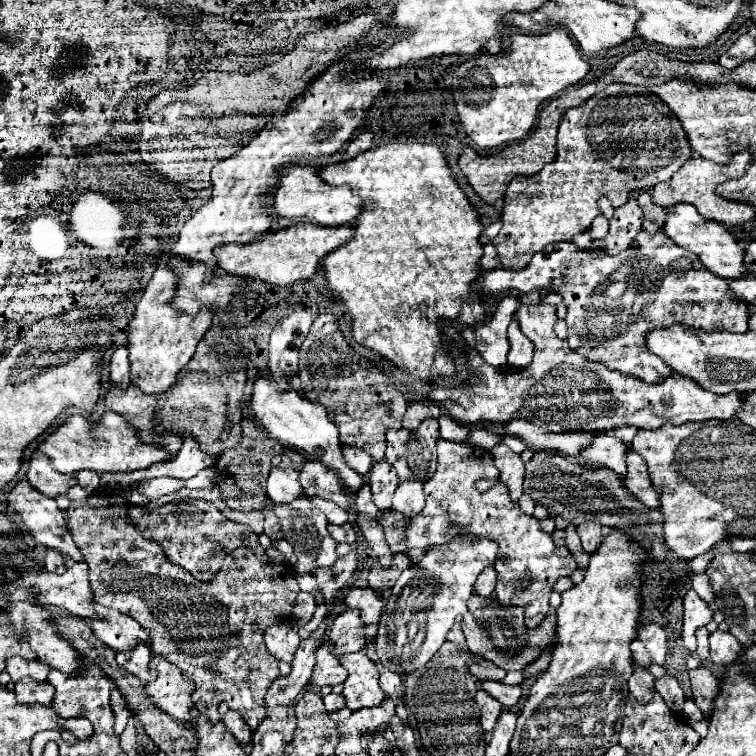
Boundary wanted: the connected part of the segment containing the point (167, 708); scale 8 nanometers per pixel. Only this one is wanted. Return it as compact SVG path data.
M153 655L149 666L158 669L158 678L144 686L144 692L148 694L150 702L174 720L188 722L192 708L190 696L194 690L192 682L184 680L178 667L162 656Z

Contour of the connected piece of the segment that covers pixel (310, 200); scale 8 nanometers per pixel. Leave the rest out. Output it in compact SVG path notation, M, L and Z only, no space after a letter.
M288 166L278 176L276 192L272 194L272 210L282 218L298 218L316 222L320 226L340 226L352 222L362 210L362 200L354 198L348 186L328 186L310 166Z

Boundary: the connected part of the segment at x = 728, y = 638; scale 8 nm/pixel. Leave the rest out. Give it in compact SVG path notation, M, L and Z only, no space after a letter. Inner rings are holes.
M716 630L710 634L710 660L714 664L724 666L724 664L734 662L740 650L742 650L742 644L730 632Z

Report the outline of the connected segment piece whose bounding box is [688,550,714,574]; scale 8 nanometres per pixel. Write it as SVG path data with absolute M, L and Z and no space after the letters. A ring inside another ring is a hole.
M710 550L709 552L692 559L688 562L689 570L696 574L704 573L712 558L714 558L714 556L711 555Z

